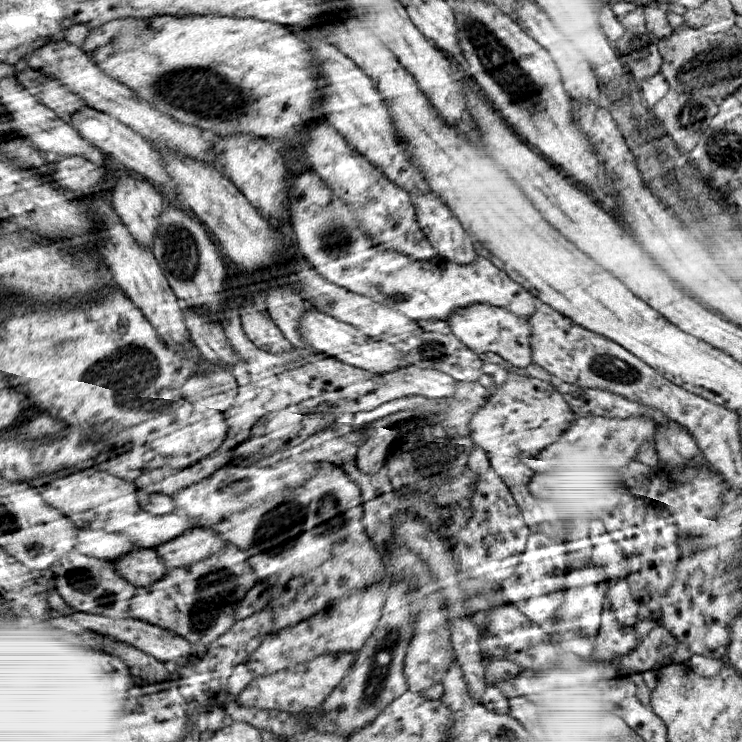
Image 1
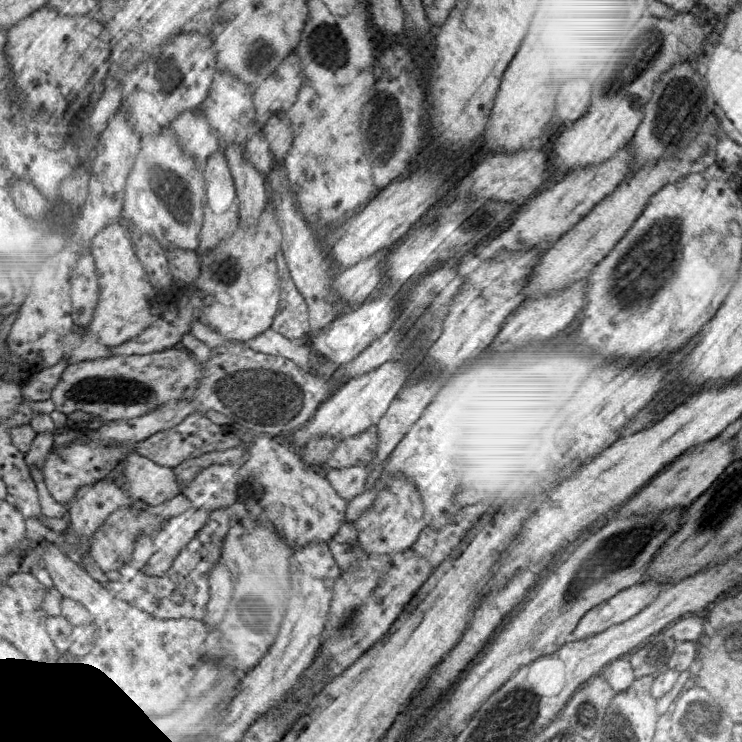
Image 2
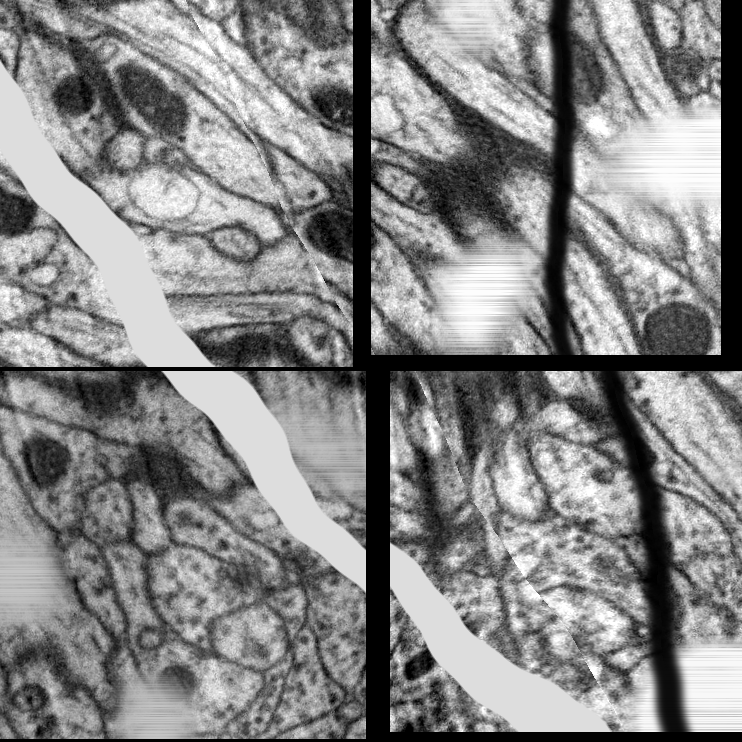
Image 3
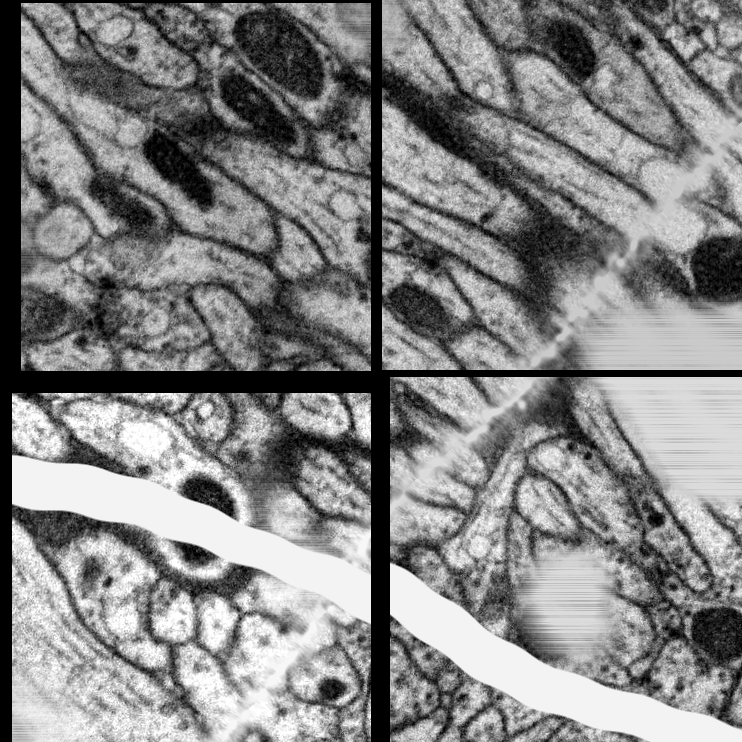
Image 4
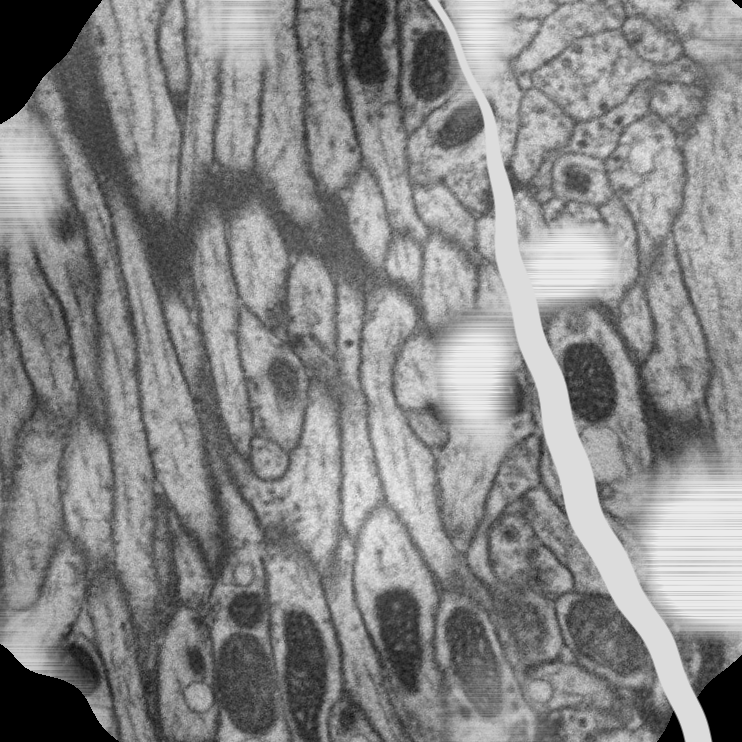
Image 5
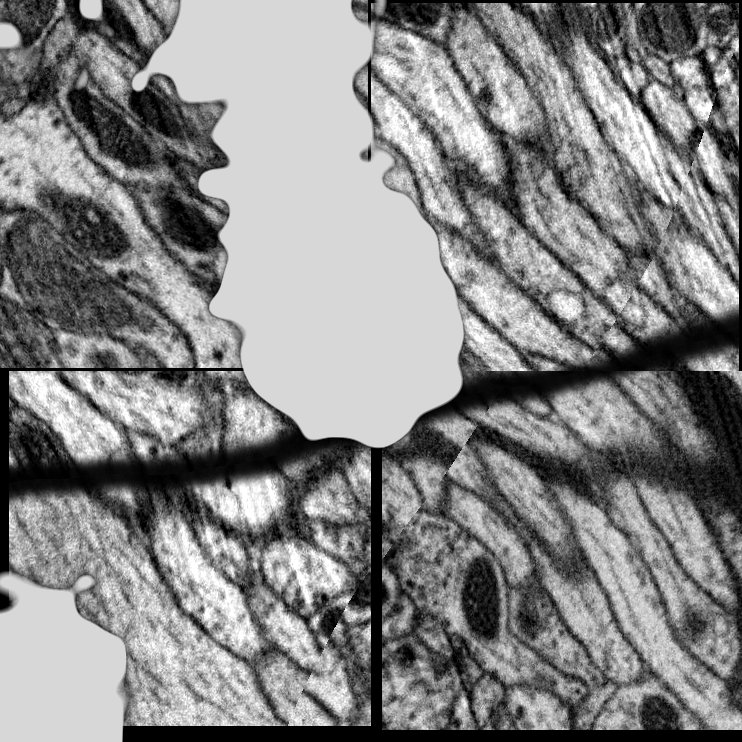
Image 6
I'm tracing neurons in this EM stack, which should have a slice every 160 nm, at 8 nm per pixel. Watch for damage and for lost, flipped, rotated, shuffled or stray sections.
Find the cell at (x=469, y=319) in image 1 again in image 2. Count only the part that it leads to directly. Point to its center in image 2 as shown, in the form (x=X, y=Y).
(x=397, y=518)

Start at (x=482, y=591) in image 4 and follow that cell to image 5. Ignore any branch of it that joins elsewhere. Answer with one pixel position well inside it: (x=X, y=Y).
(x=460, y=141)

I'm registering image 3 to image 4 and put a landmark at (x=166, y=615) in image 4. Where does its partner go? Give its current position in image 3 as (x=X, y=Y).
(x=118, y=522)

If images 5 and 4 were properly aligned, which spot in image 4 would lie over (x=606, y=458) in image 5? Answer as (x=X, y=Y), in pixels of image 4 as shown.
(x=154, y=446)

